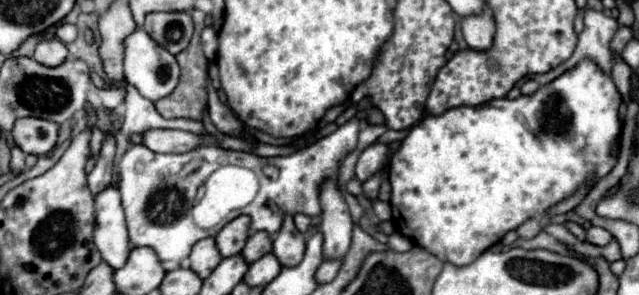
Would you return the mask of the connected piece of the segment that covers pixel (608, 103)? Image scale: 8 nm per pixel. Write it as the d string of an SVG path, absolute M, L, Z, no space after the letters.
M582 59L572 71L542 85L532 95L518 99L494 99L480 107L456 107L442 115L428 115L410 129L390 161L392 221L400 235L412 239L444 263L468 265L480 253L496 245L520 223L544 213L548 207L586 187L590 177L598 181L616 165L616 141L622 131L618 109L622 95L610 75L604 75L592 59Z

